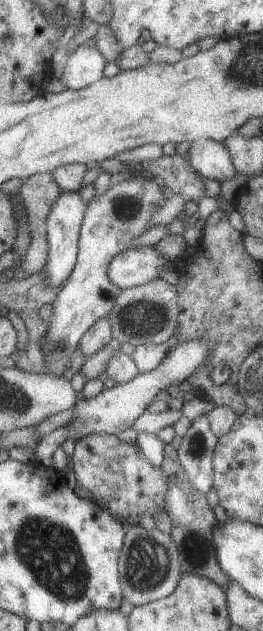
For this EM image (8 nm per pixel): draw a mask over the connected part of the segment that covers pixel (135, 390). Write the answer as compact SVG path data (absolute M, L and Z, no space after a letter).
M204 338L180 342L167 351L164 359L154 369L139 372L129 382L115 384L111 388L103 387L96 396L77 401L72 407L70 423L65 425L67 438L73 438L76 441L90 434L114 434L116 436L120 431L130 428L134 421L145 413L146 407L162 389L166 389L170 383L184 382L204 361L207 351L207 341Z

